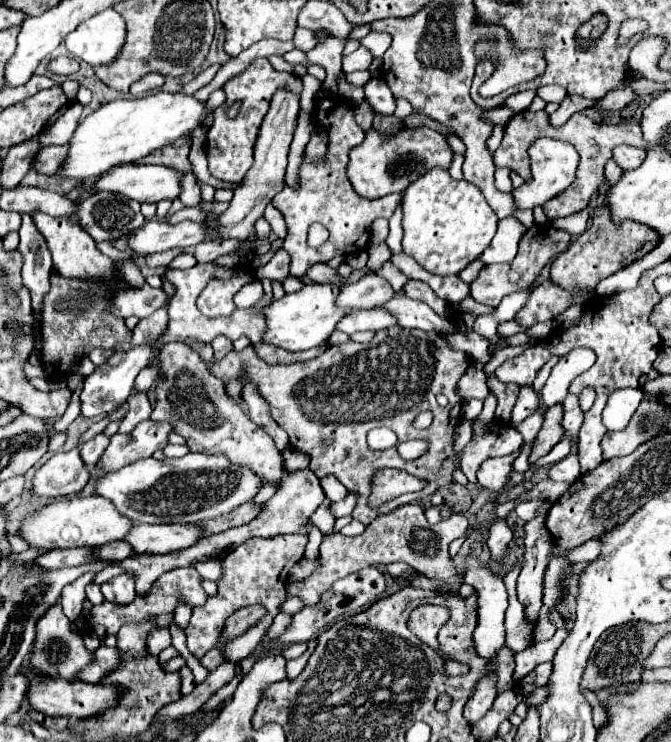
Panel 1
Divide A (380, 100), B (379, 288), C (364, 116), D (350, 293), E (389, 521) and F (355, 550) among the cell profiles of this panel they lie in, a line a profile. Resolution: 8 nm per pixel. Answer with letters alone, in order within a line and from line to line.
A
B D
C
E F

